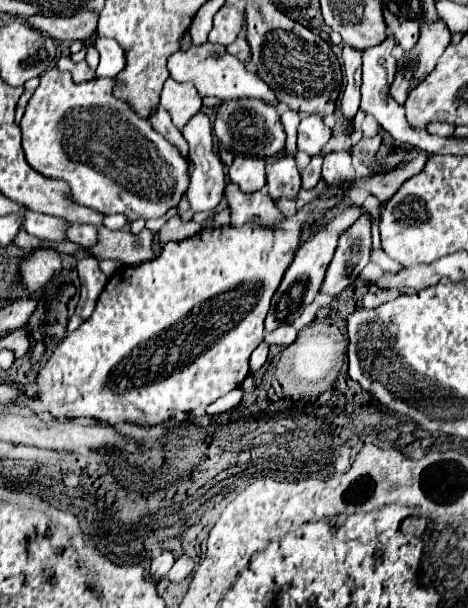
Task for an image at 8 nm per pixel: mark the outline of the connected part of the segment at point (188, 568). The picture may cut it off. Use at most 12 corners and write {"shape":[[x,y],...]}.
{"shape":[[187,555],[175,561],[167,573],[171,583],[191,575],[195,563]]}

